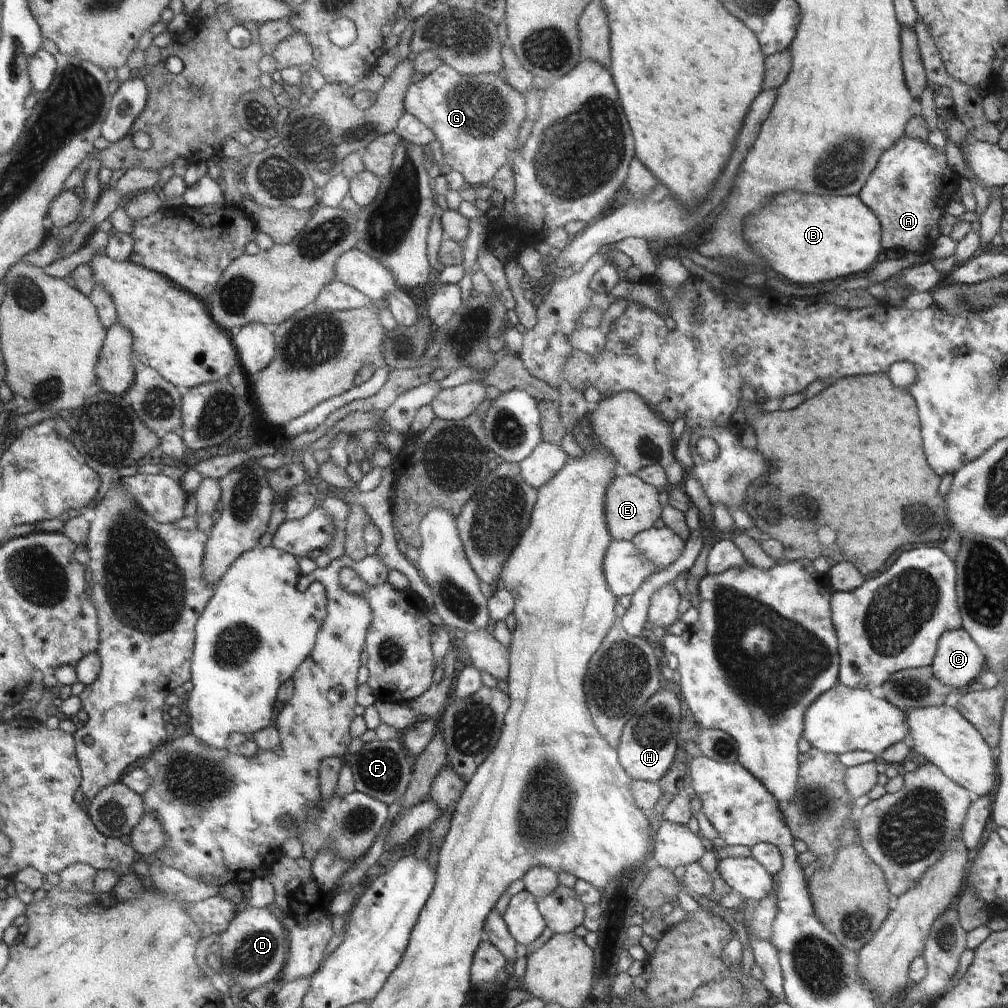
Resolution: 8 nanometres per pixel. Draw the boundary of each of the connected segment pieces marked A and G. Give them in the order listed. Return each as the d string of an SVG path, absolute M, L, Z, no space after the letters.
M905 136L883 152L862 188L859 197L879 217L883 227L883 249L924 252L930 255L940 236L940 218L950 198L956 198L959 174L948 166L946 157L937 154L929 143Z
M442 64L416 83L410 83L403 100L403 107L425 124L436 136L439 155L452 170L460 172L466 186L490 184L492 176L506 164L510 152L516 148L520 124L526 118L526 106L520 93L506 83L501 74L461 75L450 65Z

